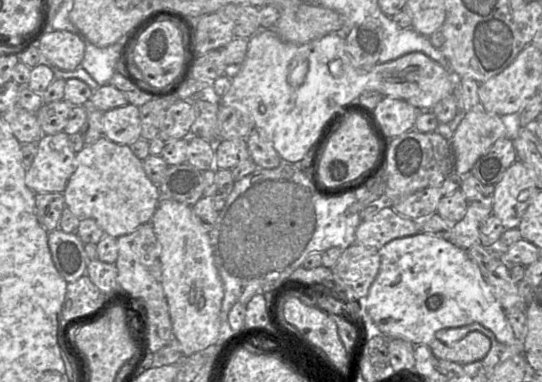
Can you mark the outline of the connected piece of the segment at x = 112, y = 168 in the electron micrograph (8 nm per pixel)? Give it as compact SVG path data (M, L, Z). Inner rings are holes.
M102 136L76 153L74 172L63 192L66 207L80 220L93 219L105 235L118 238L149 223L157 209L159 187L147 177L143 160L137 158L129 145L117 144Z

